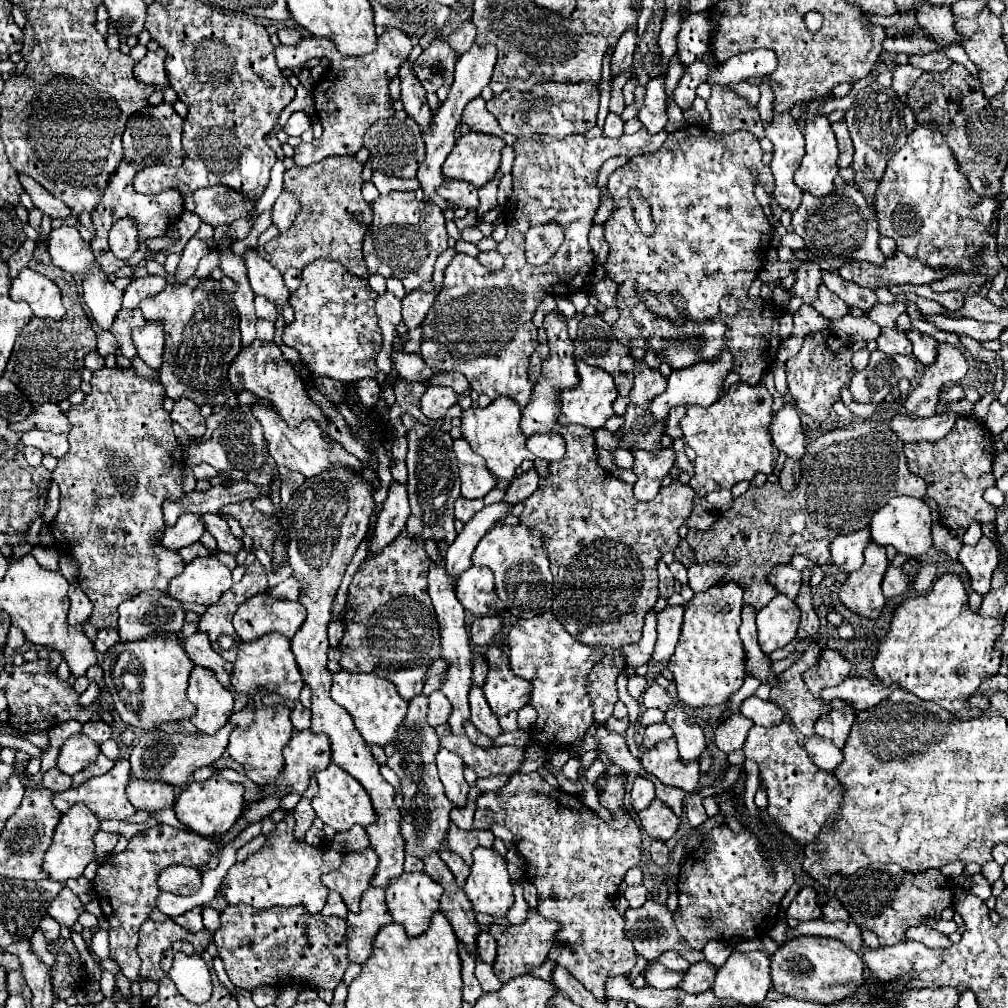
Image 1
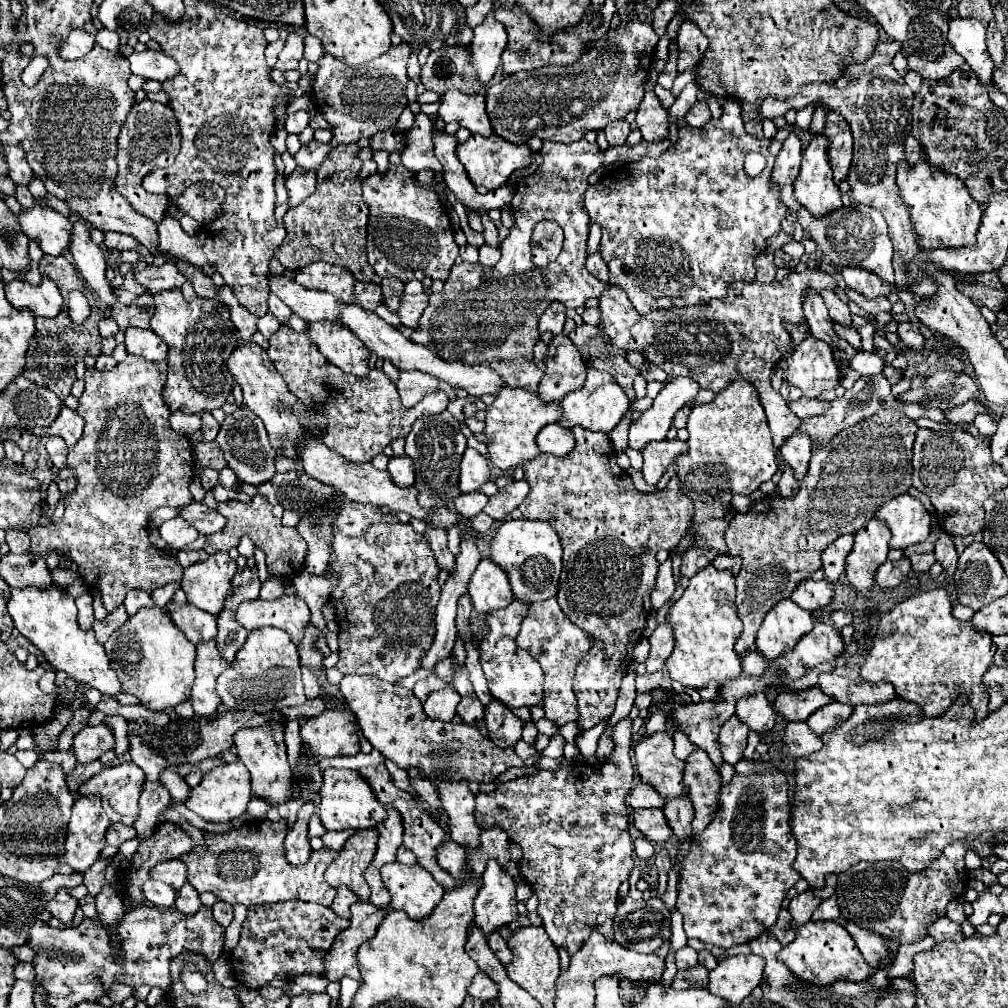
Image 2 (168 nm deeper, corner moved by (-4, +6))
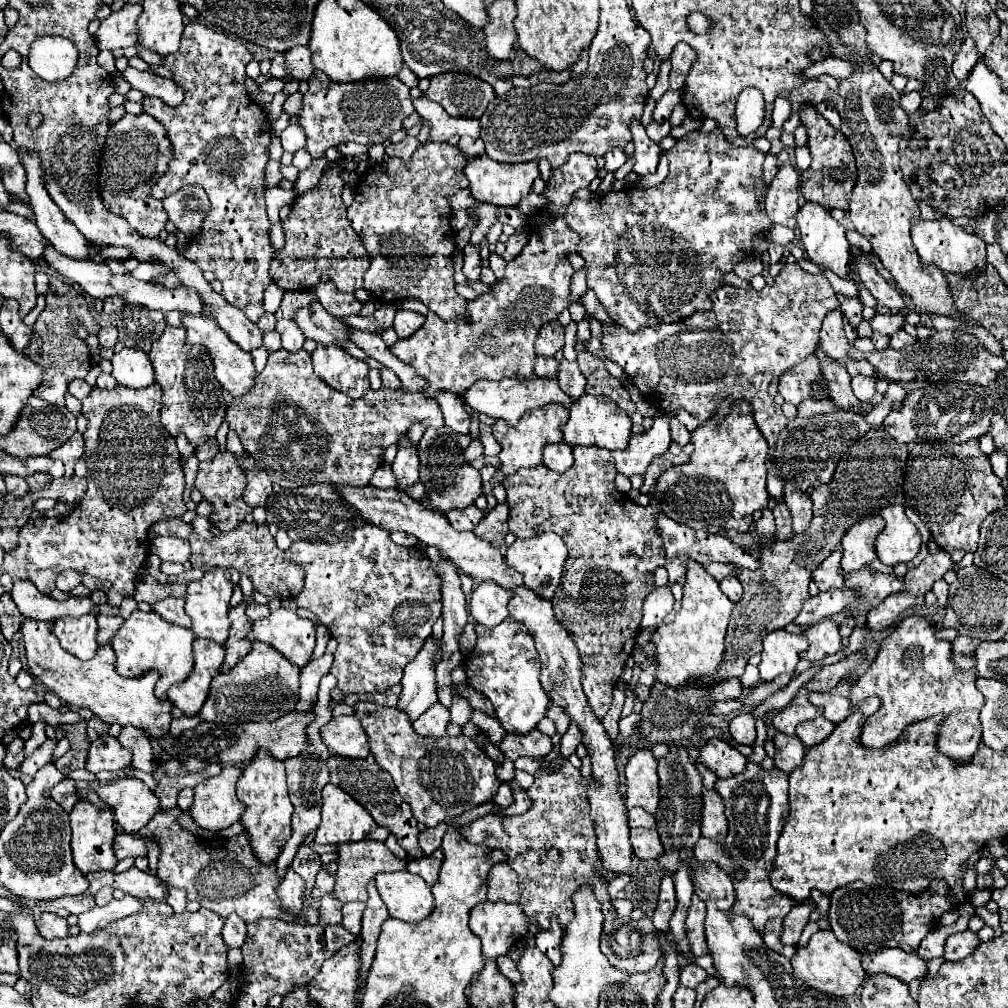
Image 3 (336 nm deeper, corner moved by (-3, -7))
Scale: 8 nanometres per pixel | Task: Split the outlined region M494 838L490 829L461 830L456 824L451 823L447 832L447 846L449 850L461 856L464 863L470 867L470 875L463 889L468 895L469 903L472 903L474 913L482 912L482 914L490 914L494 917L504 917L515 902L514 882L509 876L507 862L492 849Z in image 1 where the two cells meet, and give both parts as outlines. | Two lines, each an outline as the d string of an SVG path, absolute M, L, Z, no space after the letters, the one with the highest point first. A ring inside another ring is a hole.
M451 823L447 832L447 846L464 859L468 867L473 864L472 851L477 847L491 848L494 844L494 834L487 830L461 830L456 824Z
M477 847L472 857L470 875L463 889L474 913L507 916L515 902L514 882L509 876L507 862L491 848Z

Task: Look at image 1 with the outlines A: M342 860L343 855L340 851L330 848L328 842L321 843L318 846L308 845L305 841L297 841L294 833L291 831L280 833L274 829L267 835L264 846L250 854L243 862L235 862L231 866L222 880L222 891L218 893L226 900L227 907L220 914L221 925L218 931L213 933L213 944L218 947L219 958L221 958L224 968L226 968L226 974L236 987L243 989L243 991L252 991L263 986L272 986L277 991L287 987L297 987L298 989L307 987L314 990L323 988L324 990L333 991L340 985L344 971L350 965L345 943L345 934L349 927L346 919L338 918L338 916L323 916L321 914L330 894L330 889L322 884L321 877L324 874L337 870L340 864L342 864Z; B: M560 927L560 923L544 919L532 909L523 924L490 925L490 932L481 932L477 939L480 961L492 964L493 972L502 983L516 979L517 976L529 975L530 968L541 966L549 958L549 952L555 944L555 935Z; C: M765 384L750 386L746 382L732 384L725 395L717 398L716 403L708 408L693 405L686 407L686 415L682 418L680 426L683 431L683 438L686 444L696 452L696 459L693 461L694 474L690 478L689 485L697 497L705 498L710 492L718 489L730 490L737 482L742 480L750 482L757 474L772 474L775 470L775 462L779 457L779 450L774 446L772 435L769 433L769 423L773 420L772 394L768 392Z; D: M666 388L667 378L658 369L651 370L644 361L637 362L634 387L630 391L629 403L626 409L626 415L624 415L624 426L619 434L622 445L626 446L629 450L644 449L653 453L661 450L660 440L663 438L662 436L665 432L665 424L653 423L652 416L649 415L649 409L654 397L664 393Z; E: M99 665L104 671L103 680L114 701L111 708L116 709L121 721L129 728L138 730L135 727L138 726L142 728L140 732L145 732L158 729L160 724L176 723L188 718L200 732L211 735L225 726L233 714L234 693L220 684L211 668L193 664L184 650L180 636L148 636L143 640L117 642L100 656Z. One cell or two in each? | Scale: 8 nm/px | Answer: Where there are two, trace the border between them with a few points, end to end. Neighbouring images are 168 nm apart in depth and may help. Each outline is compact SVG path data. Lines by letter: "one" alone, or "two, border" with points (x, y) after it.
A: two, border (227, 905), (242, 902), (258, 909), (299, 905), (311, 913), (320, 913)
B: two, border (489, 932), (496, 943), (496, 955), (493, 964)
C: one
D: one
E: two, border (194, 665), (189, 672), (186, 688), (187, 699), (194, 708), (192, 715), (188, 718)

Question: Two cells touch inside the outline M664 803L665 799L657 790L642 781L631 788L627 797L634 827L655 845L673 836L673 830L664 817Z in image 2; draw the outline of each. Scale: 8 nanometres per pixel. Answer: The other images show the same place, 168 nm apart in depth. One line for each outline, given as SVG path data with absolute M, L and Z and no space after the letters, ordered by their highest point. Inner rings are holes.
M642 781L631 788L627 797L627 805L631 810L663 809L664 803L665 799L661 798L657 790Z
M663 809L632 810L632 822L634 827L655 845L666 842L673 836Z

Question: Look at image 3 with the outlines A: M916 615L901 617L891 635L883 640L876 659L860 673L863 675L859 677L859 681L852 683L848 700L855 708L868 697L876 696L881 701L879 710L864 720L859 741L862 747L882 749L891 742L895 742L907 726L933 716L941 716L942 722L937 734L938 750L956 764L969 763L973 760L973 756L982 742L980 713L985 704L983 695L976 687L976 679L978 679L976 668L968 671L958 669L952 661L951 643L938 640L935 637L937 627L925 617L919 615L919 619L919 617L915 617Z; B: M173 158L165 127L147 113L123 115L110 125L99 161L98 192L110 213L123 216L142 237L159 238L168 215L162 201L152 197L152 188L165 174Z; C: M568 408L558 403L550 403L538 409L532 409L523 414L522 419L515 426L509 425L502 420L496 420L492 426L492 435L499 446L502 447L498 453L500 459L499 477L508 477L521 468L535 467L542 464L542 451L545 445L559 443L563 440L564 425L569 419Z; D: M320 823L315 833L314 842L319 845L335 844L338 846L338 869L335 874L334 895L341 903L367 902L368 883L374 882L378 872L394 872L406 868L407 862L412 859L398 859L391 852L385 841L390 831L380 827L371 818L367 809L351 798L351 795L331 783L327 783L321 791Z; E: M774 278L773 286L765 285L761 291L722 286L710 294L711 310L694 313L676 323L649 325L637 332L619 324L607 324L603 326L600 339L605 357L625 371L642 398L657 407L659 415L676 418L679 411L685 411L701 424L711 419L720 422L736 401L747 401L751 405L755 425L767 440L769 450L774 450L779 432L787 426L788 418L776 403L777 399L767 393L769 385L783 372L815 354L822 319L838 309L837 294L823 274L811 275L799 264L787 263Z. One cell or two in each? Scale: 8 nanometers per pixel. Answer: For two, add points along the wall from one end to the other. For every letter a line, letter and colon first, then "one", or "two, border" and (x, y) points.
A: one
B: one
C: one
D: two, border (384, 842), (381, 840), (364, 839), (342, 842), (337, 845)
E: one

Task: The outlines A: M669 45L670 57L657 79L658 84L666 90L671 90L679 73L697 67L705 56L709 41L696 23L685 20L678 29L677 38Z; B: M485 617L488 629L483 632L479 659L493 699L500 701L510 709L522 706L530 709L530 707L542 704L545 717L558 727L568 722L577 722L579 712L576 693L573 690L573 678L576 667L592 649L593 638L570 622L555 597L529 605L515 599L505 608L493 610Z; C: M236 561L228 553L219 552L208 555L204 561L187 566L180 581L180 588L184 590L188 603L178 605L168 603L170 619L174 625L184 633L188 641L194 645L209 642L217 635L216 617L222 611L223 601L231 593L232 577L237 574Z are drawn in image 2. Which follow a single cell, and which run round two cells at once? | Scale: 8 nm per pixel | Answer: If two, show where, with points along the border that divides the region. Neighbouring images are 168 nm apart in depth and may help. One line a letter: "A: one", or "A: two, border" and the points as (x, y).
A: two, border (675, 38), (678, 46), (676, 69), (679, 72)
B: two, border (529, 605), (515, 635), (515, 643), (539, 663), (543, 672), (541, 703)
C: two, border (188, 603), (208, 611), (215, 617)

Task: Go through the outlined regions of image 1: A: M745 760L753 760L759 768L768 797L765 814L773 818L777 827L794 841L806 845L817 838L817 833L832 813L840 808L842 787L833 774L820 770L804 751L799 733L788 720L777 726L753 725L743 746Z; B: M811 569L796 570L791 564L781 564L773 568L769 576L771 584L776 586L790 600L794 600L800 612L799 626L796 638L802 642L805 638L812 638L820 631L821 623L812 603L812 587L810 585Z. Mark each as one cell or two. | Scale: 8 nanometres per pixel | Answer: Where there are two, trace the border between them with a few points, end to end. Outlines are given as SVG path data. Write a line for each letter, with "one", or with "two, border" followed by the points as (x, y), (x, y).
A: one
B: two, border (801, 570), (802, 583), (794, 600)

